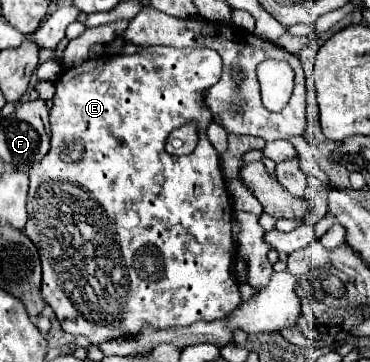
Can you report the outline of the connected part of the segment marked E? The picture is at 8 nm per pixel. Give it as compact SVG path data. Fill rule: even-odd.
M147 46L133 56L101 56L85 60L83 64L65 70L57 80L57 92L53 96L51 108L51 150L49 154L37 162L29 170L29 200L27 212L29 222L25 226L25 234L39 248L41 264L43 264L43 298L53 308L57 320L63 330L73 336L87 336L91 342L101 344L105 340L113 340L125 334L137 334L145 322L155 328L167 326L189 326L197 320L217 320L235 310L241 304L239 282L231 272L235 244L231 236L231 219L233 208L225 190L225 180L221 174L221 162L217 150L207 140L207 126L211 122L211 112L203 106L203 94L209 86L213 86L221 78L221 58L215 50L209 48L169 48L169 46ZM183 124L197 124L199 144L187 156L171 156L165 152L165 140Z

